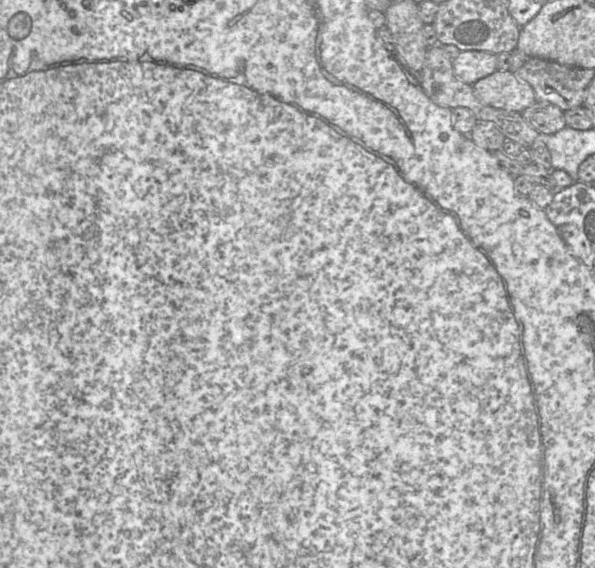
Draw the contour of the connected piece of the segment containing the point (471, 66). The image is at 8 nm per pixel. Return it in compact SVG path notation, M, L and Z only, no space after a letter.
M460 51L452 65L456 77L469 85L498 70L496 55L486 51Z

